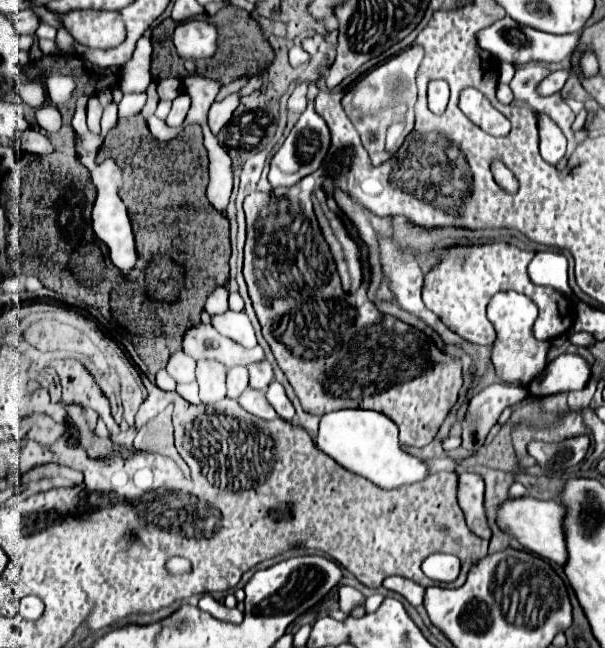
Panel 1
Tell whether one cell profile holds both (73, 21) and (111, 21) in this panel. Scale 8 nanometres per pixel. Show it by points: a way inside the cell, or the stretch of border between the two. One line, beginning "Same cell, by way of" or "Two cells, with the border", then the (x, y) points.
Same cell, by way of (94, 35)

